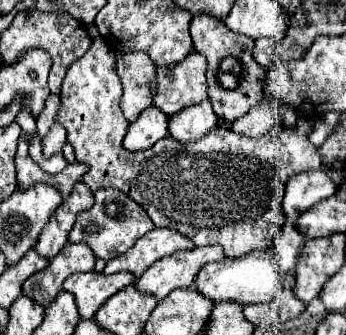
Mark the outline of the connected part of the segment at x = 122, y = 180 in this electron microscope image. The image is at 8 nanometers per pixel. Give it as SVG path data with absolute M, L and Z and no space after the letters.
M103 39L93 41L91 49L69 67L69 73L61 87L61 105L57 113L57 123L67 129L67 141L73 145L77 161L85 161L89 171L83 177L83 183L91 189L119 189L137 201L155 227L175 229L187 235L197 247L203 245L221 245L227 257L241 257L255 249L267 249L273 243L273 237L283 227L283 195L285 183L291 173L301 173L307 169L327 169L313 145L309 145L309 129L313 127L313 119L299 117L295 129L275 127L265 135L251 139L239 135L225 127L213 127L205 137L193 143L179 143L173 137L165 137L157 141L153 147L141 153L131 153L123 147L123 137L127 133L127 119L119 109L121 101L121 81L117 81L117 73L113 73L115 53Z

